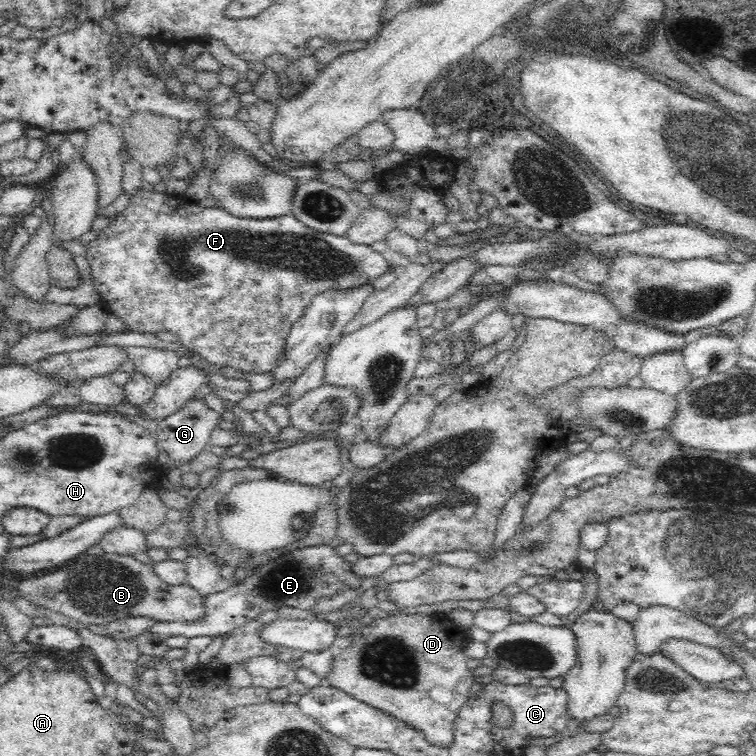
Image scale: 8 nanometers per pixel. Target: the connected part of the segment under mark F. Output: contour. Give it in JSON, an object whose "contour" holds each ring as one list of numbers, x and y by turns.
{"contour":[[140,188,140,189,137,189,137,190,136,190,136,191,135,191,135,192,134,192,134,193,133,193,133,197,132,197,132,200,131,200,131,202,130,202,130,205,129,205,129,206,128,206,128,207,127,207,127,208,126,208,126,210,124,210,124,212,122,212,122,213,120,213,120,214,117,214,117,215,116,215,116,216,112,216,112,218,111,218,111,220,113,220,113,222,112,222,112,225,110,225,110,226,108,226,108,228,104,228,104,230,102,230,102,231,98,231,98,236,97,236,97,239,95,239,95,240,93,240,93,241,90,241,90,242,89,242,89,243,88,243,88,244,86,244,86,247,88,247,88,250,86,250,86,258,87,258,87,259,88,259,88,260,89,260,89,262,90,262,90,264,91,264,91,268,92,268,92,272,93,272,93,283,92,283,92,284,94,284,94,286,95,286,95,288,96,288,96,290,97,290,97,292,98,292,98,293,99,293,99,298,100,298,100,304,101,304,101,305,102,305,102,306,104,306,104,308,106,308,106,309,107,309,107,311,108,311,108,312,112,312,112,313,113,313,113,314,115,314,115,315,116,315,116,316,117,316,117,317,118,317,118,318,119,318,119,319,120,319,120,320,121,320,121,321,122,321,122,322,123,322,123,324,125,324,125,325,126,325,126,326,128,326,128,328,129,328,129,330,130,330,130,331,134,331,134,332,136,332,136,331,138,331,138,332,152,332,152,333,157,333,157,332,161,332,161,331,162,331,162,330,165,330,165,331,168,331,168,332,174,332,174,334,178,334,178,336,179,336,179,341,178,341,178,342,179,342,179,343,180,343,180,344,182,344,182,346,185,346,185,347,186,347,186,348,187,348,187,349,189,349,189,350,191,350,191,351,192,351,192,352,193,352,193,353,196,353,196,355,200,355,200,356,201,356,201,357,202,357,202,358,204,358,204,359,206,359,206,361,208,361,208,362,209,362,209,363,210,363,210,364,211,364,211,365,212,365,212,364,215,364,215,365,216,365,216,366,217,366,217,367,228,367,228,368,233,368,233,369,234,369,234,370,239,370,239,371,242,371,242,372,244,372,244,373,245,373,245,372,246,372,246,373,247,373,247,372,255,372,255,373,256,373,256,374,260,374,260,373,261,373,261,372,262,372,262,373,263,373,263,372,269,372,269,373,270,373,270,372,271,372,271,370,272,370,272,368,274,368,274,367,276,367,276,366,277,366,277,363,278,363,278,362,279,362,279,359,280,359,280,361,282,361,282,360,283,360,283,357,284,357,284,356,285,356,285,353,286,353,286,347,284,347,284,346,286,346,286,338,288,338,288,334,289,334,289,332,290,332,290,330,291,330,291,328,292,328,292,325,293,325,293,324,294,324,294,323,295,323,295,322,296,322,296,321,297,321,297,320,298,320,298,319,300,319,300,318,301,318,301,314,302,314,302,311,303,311,303,310,304,310,304,309,305,309,305,308,306,308,306,305,307,305,307,304,308,304,308,303,310,303,310,302,311,302,311,300,312,300,312,297,313,297,313,296,316,296,316,293,319,293,319,292,322,292,322,291,325,291,325,290,328,290,328,289,347,289,347,288,352,288,352,287,355,287,355,286,356,286,356,285,357,285,357,284,364,284,364,283,374,283,374,280,376,280,376,278,377,278,377,277,378,277,378,276,380,276,380,275,381,275,381,274,383,274,383,273,384,273,384,272,386,272,386,270,388,270,388,269,389,269,389,268,391,268,391,267,396,267,396,266,395,266,395,265,394,265,394,264,393,264,393,265,392,265,392,266,390,266,390,267,388,267,388,265,387,265,387,264,386,264,386,261,384,261,384,259,383,259,383,258,382,258,382,255,381,255,381,254,380,254,380,253,378,253,378,252,375,252,375,251,372,251,372,249,371,249,371,248,370,248,370,246,368,246,368,245,366,245,366,244,354,244,354,243,353,243,353,242,352,242,352,241,351,241,351,240,350,240,350,239,349,239,349,238,348,238,348,237,346,237,346,236,336,236,336,235,333,235,333,234,328,234,328,233,327,233,327,232,324,232,324,233,323,233,323,232,318,232,318,231,314,231,314,230,312,230,312,229,310,229,310,228,308,228,308,227,306,227,306,226,304,226,304,224,302,224,302,223,300,223,300,222,299,222,299,221,298,221,298,220,297,220,297,219,296,219,296,218,295,218,295,217,294,217,294,216,293,216,293,215,286,215,286,216,278,216,278,217,276,217,276,218,272,218,272,219,256,219,256,218,241,218,241,217,240,217,240,216,235,216,235,215,234,215,234,214,231,214,231,213,230,213,230,212,227,212,227,211,226,211,226,210,225,210,225,209,224,209,224,208,218,208,218,207,217,207,217,208,202,208,202,206,199,206,199,204,198,204,198,202,193,202,193,203,190,203,190,204,187,204,187,203,186,203,186,202,182,202,182,200,180,200,180,198,177,198,177,197,172,197,172,196,169,196,169,195,167,195,167,193,157,193,157,192,156,192,156,191,152,191,152,192,151,192,151,193,148,193,148,192,145,192,145,191,142,191,142,189,141,189,141,188]]}

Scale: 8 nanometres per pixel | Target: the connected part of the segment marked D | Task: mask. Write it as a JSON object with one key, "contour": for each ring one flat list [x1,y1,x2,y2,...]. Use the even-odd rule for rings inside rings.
{"contour":[[398,613,392,618,374,621,371,626,363,629,362,633,357,634,347,651,336,653,334,670,328,683,331,687,338,688,415,728,424,735,424,740,428,744,450,748,454,744,454,722,460,714,460,708,466,704,468,698,471,698,470,688,475,684,463,648,467,640,466,631,448,617],[436,687,444,687,454,693,454,698,458,698,458,704,454,704,454,712,430,700,429,692]]}

